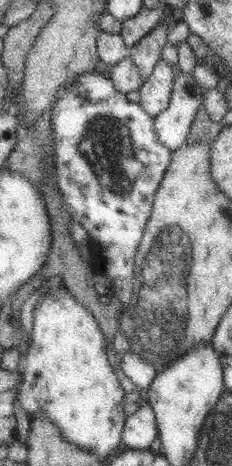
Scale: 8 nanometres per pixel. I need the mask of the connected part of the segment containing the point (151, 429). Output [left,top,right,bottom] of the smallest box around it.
[121,401,157,450]

